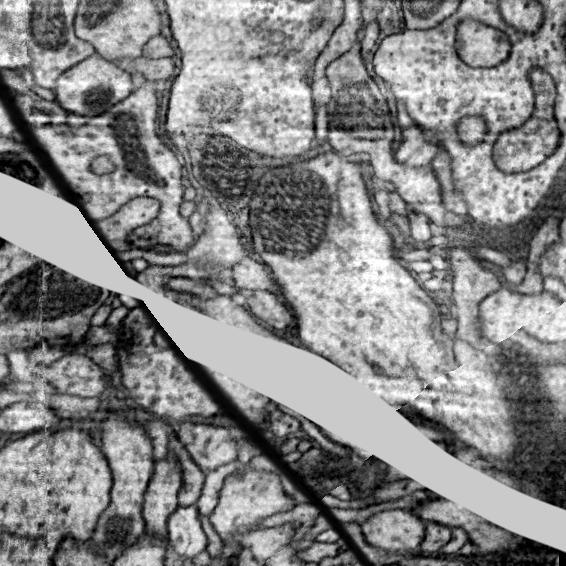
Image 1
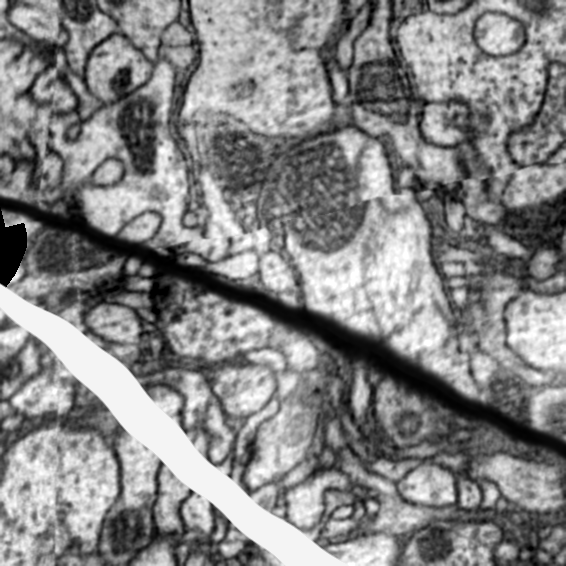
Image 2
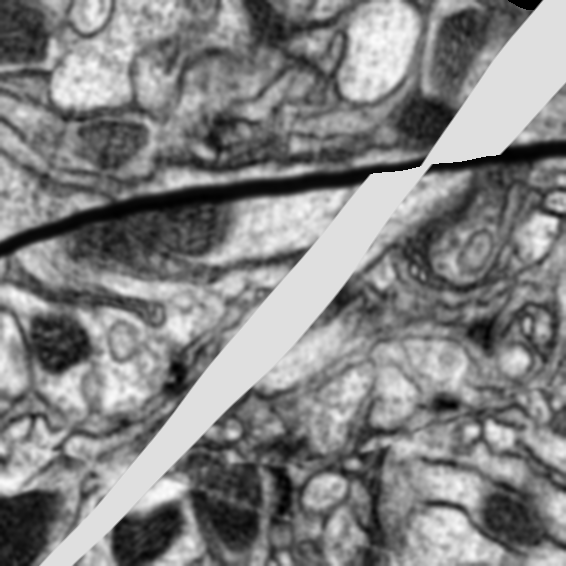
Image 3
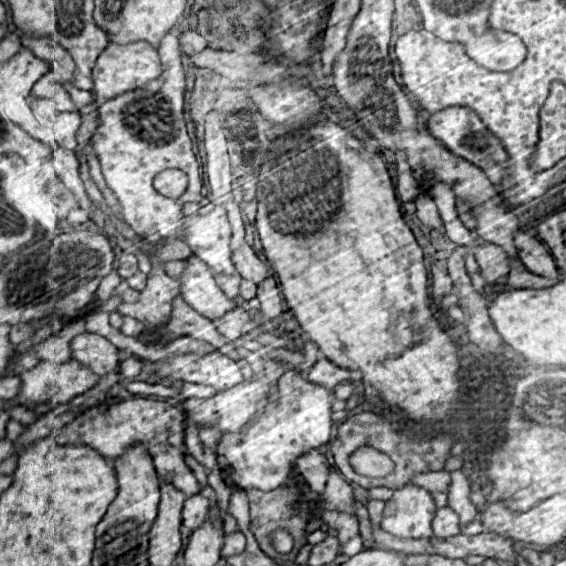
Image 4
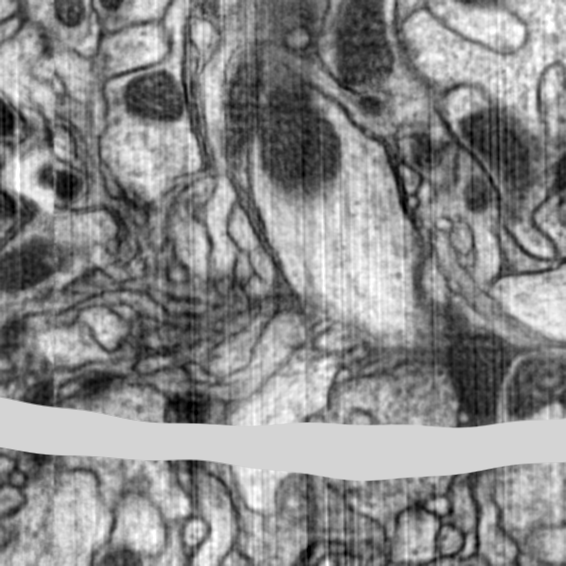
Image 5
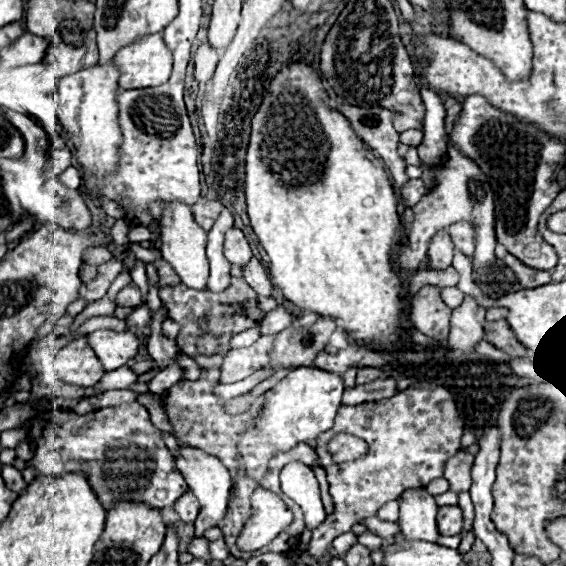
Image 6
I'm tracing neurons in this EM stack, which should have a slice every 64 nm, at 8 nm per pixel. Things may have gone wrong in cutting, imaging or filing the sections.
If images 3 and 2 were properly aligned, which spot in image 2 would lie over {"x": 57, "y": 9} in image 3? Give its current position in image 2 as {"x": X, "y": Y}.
{"x": 488, "y": 1}

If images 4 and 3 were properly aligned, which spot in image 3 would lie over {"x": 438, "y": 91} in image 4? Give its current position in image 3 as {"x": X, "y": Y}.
{"x": 113, "y": 77}

